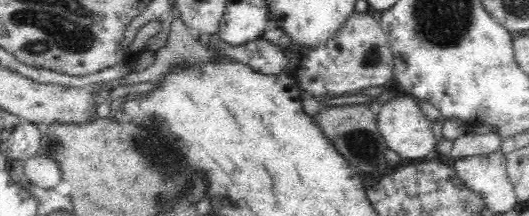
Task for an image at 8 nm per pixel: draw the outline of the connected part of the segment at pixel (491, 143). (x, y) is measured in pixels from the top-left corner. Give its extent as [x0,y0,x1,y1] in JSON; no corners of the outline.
[450,132,502,159]

